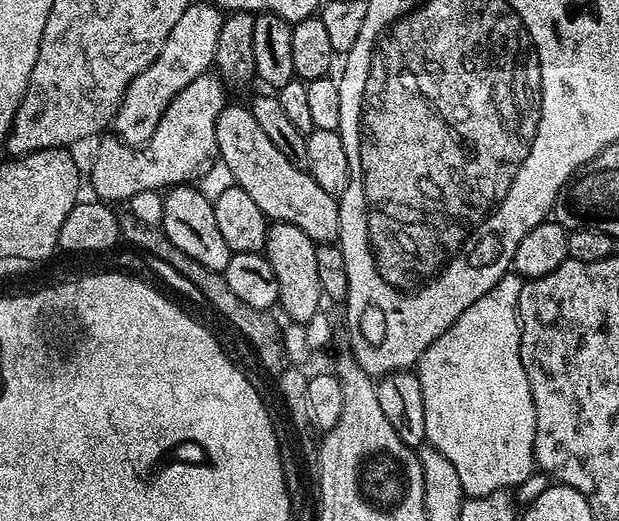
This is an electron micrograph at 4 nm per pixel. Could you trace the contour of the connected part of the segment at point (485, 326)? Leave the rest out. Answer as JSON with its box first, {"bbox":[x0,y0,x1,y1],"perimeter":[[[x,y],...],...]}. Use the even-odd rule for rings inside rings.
{"bbox":[418,271,536,497],"perimeter":[[[509,271],[482,295],[426,351],[418,362],[418,376],[424,404],[424,435],[427,444],[433,445],[458,471],[462,487],[468,497],[485,497],[500,489],[511,490],[520,485],[534,471],[534,431],[536,408],[520,358],[520,312],[518,299],[522,295],[525,278]]]}

